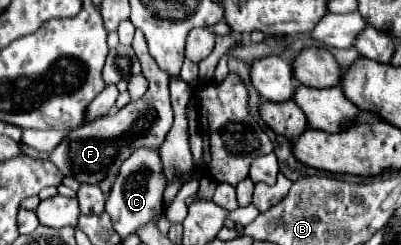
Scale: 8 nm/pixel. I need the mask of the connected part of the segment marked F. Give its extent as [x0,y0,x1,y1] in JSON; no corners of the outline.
[50,29,172,183]

